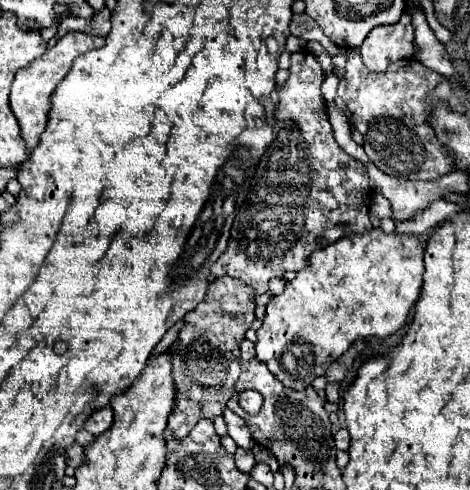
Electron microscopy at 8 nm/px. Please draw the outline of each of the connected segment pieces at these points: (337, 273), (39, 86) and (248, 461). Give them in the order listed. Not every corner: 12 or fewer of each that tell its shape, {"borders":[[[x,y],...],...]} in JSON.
{"borders":[[[416,234],[344,236],[266,306],[256,354],[304,390],[420,296]],[[68,32],[16,72],[10,106],[28,148],[48,120],[50,94],[100,36]],[[236,450],[236,468],[250,474],[256,464],[250,450]]]}

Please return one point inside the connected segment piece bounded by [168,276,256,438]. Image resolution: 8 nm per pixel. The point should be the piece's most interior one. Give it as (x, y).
(210, 340)

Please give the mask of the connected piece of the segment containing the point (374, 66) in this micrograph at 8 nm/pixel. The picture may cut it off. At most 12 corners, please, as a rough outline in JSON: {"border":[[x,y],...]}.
{"border":[[404,14],[364,40],[364,64],[384,72],[412,58],[414,26]]}

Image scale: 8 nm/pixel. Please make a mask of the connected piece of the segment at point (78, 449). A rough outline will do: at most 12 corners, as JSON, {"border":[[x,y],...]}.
{"border":[[78,442],[68,448],[66,460],[74,468],[84,460]]}

